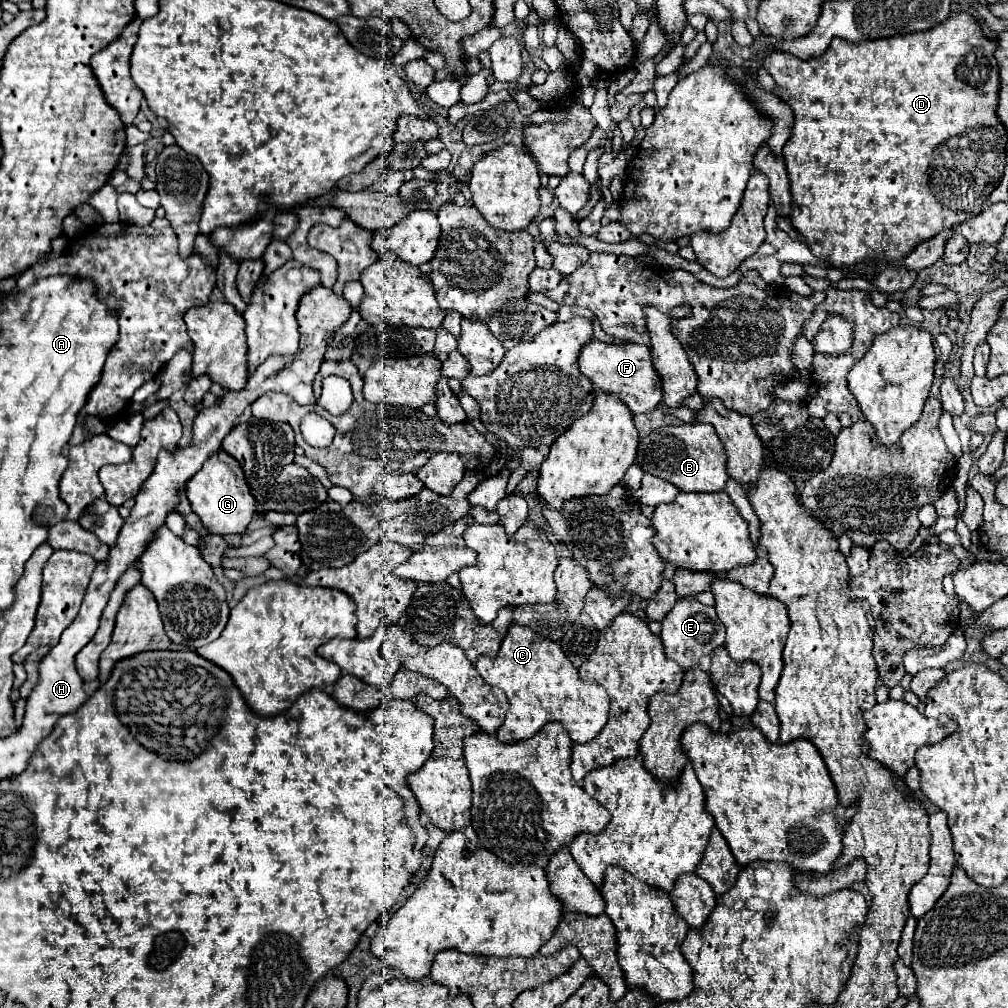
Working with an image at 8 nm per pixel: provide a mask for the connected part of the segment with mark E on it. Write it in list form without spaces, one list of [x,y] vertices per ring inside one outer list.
[[[695,597],[679,599],[677,605],[667,613],[661,625],[661,643],[665,649],[665,657],[673,659],[681,669],[691,669],[699,665],[699,659],[703,655],[709,655],[713,649],[723,645],[725,641],[725,627],[721,625],[715,607],[707,607],[699,603]]]

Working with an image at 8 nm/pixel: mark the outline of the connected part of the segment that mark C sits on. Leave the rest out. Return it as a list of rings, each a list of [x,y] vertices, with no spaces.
[[[511,625],[497,657],[479,657],[475,669],[487,685],[499,687],[507,695],[509,711],[497,731],[497,739],[503,743],[529,739],[549,721],[559,721],[575,743],[587,743],[607,723],[609,701],[605,691],[595,681],[581,681],[577,669],[561,651],[561,645],[537,637],[531,629]]]

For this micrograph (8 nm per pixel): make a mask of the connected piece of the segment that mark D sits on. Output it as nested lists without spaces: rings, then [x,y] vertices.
[[[957,13],[937,25],[929,33],[909,33],[905,37],[891,37],[881,41],[865,41],[861,45],[849,45],[847,41],[833,41],[829,45],[825,57],[815,57],[813,61],[797,61],[787,53],[771,53],[763,67],[775,79],[775,95],[791,105],[793,109],[793,133],[791,139],[783,147],[785,167],[791,183],[791,225],[799,231],[803,241],[809,245],[811,253],[825,261],[831,267],[851,267],[863,261],[889,261],[895,263],[907,257],[915,245],[921,241],[941,233],[941,229],[949,229],[961,225],[965,219],[975,217],[989,205],[989,193],[1001,181],[1001,173],[1005,167],[1005,141],[1007,133],[1003,125],[997,121],[997,105],[999,105],[999,73],[997,61],[993,57],[993,49],[997,49],[995,41],[989,41],[977,21],[967,13]]]

